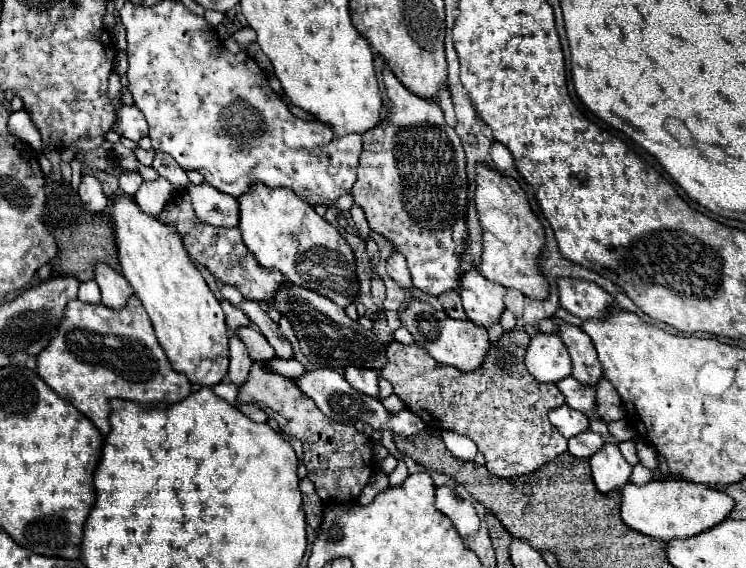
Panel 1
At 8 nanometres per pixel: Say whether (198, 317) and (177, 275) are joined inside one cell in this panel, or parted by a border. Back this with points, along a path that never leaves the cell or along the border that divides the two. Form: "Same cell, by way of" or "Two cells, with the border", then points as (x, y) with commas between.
Same cell, by way of (190, 298)

